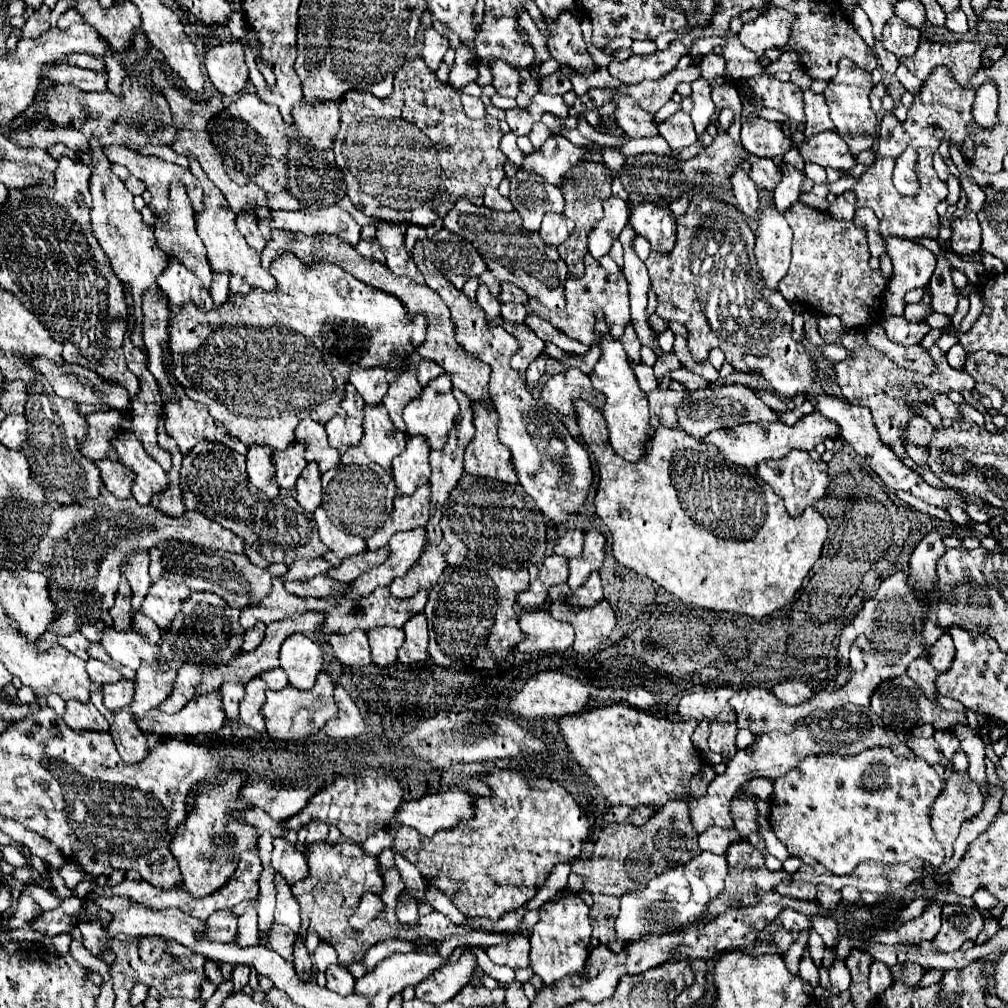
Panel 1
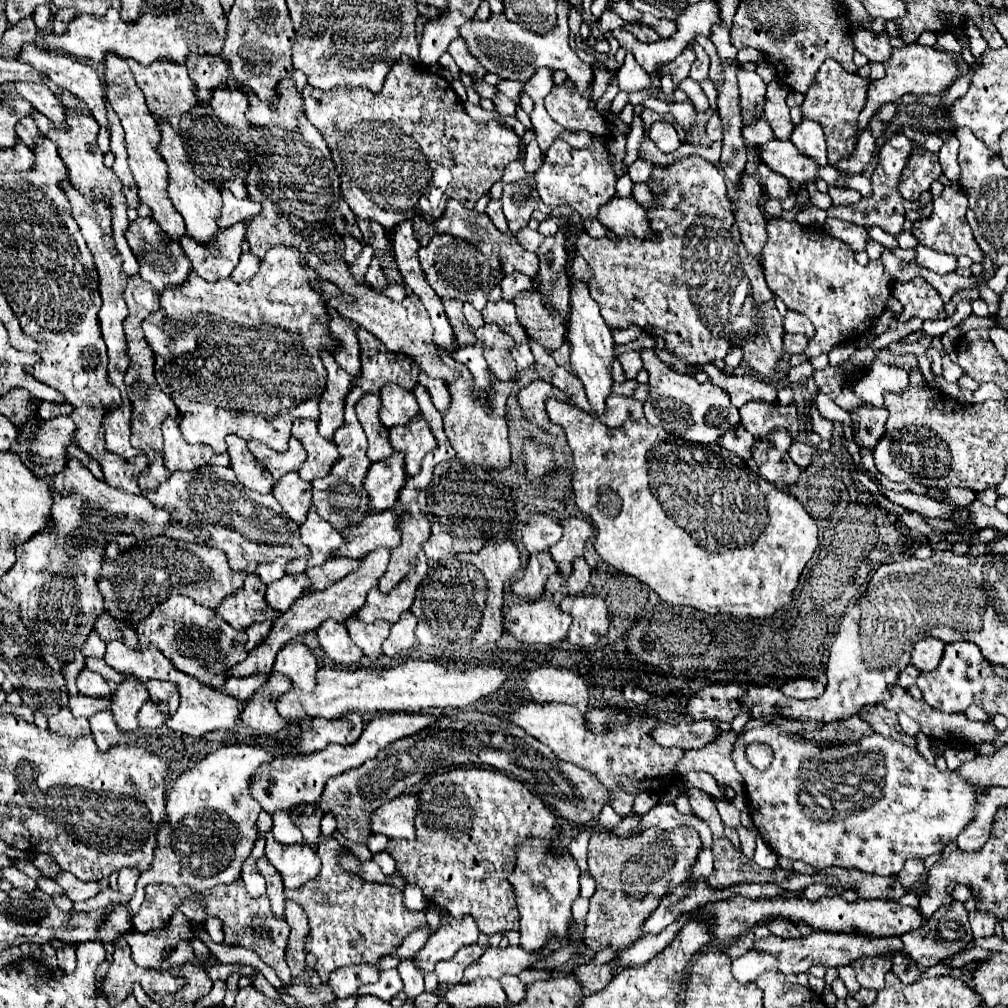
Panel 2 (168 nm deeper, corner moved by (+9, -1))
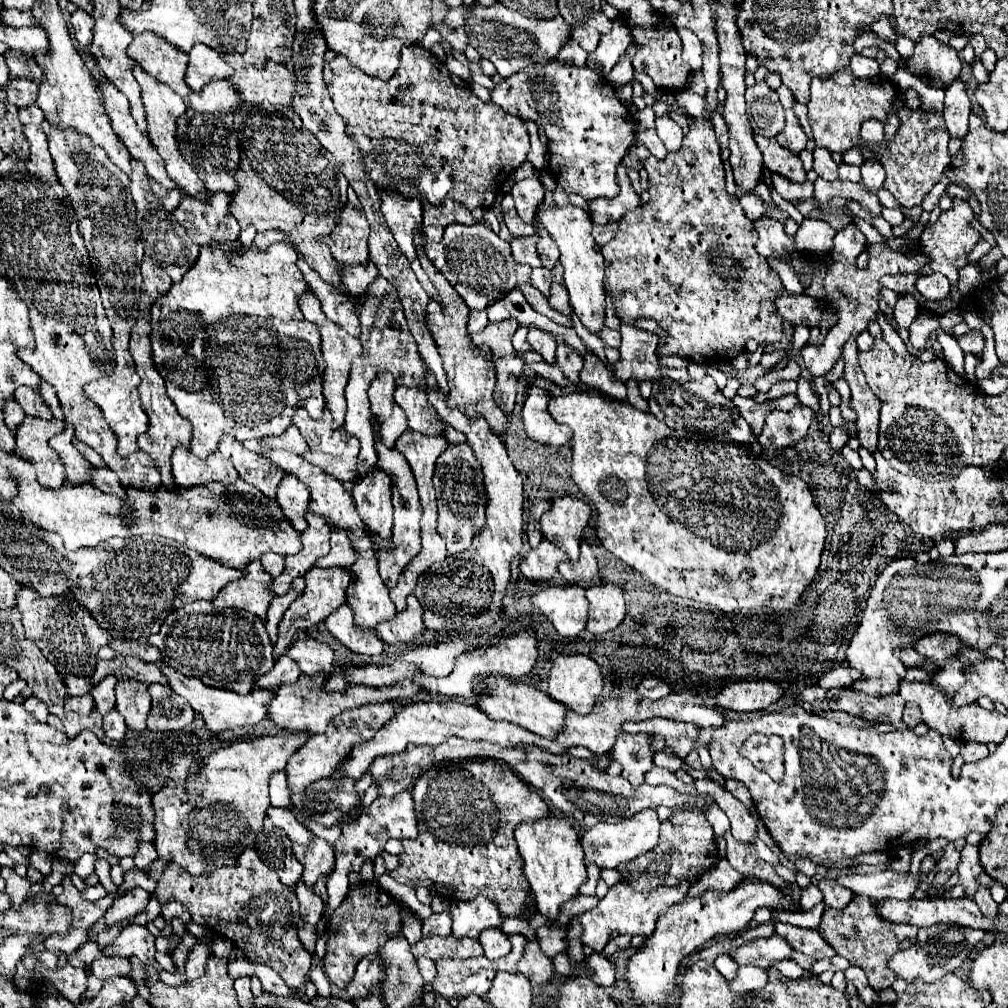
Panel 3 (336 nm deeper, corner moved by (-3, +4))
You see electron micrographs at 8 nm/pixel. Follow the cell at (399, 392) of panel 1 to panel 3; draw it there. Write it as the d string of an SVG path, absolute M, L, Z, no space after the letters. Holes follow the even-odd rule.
M398 387L394 391L396 403L404 409L408 417L408 427L426 435L442 435L444 427L438 421L436 409L432 403L428 403L428 395L422 389L410 389L410 387Z

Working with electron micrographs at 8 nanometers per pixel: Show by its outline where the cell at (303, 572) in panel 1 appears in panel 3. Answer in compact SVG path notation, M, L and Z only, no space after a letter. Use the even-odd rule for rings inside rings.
M264 553L264 555L260 557L260 561L262 561L264 569L266 569L272 577L278 577L278 575L284 571L284 557L280 557L280 555L276 555L276 553Z

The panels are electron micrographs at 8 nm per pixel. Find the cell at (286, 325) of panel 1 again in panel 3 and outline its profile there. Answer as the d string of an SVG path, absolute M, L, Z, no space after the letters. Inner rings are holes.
M272 243L266 251L258 251L256 247L244 249L240 253L240 257L228 259L220 249L208 249L208 247L200 247L200 257L198 261L190 267L190 271L182 277L180 283L174 283L170 287L170 291L160 297L154 305L152 305L152 359L158 367L158 373L164 377L166 387L168 387L168 395L170 399L176 403L178 413L182 417L186 417L192 427L194 427L194 435L192 435L192 443L190 443L190 451L200 457L206 459L208 455L212 455L214 451L218 451L218 443L222 439L222 435L234 435L238 441L246 441L246 439L262 439L262 437L276 437L282 435L290 425L292 425L292 411L306 407L306 411L318 419L324 413L324 397L322 397L322 381L324 381L324 357L320 351L320 329L316 327L316 323L308 323L302 317L300 305L298 305L298 297L304 295L304 291L308 291L308 283L302 275L302 271L296 265L298 261L298 253L292 245L288 243Z

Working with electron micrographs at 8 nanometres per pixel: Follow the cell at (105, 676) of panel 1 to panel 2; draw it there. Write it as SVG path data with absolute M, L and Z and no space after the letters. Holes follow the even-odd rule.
M84 668L78 674L76 686L82 696L92 696L92 698L108 698L110 696L110 688L108 688L106 680L88 668Z

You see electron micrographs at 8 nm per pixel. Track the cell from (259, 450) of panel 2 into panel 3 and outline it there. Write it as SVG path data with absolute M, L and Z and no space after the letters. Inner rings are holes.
M294 425L288 427L288 431L284 435L268 439L268 443L270 443L272 449L292 451L292 453L298 453L298 455L304 455L308 451L308 445L306 445L304 437L300 435L300 431Z

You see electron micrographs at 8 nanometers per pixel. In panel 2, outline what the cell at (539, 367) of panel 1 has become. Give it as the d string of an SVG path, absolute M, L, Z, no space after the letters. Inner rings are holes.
M518 344L518 346L514 346L514 348L510 350L510 354L512 354L512 358L516 360L518 370L526 370L526 368L532 364L532 360L534 360L528 344Z

